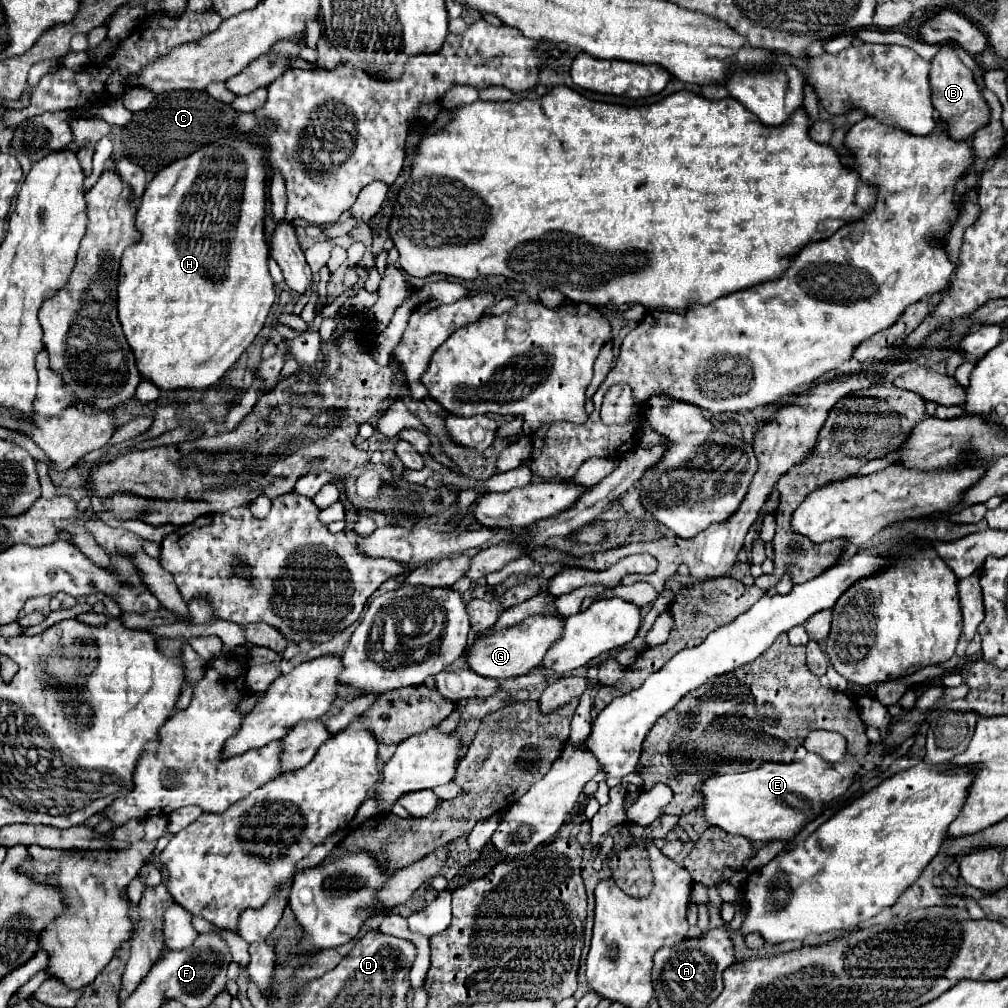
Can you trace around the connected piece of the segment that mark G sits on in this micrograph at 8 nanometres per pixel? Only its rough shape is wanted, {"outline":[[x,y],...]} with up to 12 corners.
{"outline":[[534,615],[474,639],[472,671],[526,675],[562,639],[564,617]]}

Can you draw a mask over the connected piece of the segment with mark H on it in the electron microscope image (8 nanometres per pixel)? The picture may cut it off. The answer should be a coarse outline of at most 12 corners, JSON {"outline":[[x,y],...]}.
{"outline":[[264,143],[146,185],[118,317],[142,377],[216,385],[276,299]]}

